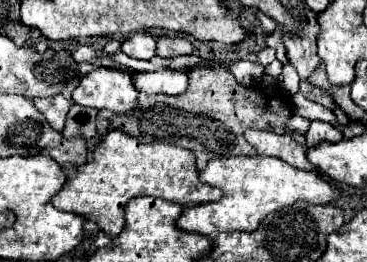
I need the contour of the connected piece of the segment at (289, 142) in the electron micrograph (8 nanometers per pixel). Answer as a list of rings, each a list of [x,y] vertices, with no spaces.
[[[249,129],[245,131],[245,141],[249,141],[259,155],[273,155],[297,169],[307,169],[307,171],[317,171],[313,163],[305,157],[305,147],[299,145],[291,135],[285,133],[273,133],[273,131],[255,131]]]

